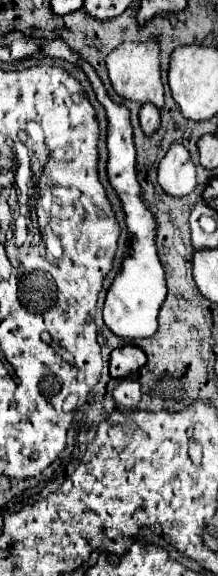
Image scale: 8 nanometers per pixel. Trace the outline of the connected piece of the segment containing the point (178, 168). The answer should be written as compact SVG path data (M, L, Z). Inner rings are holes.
M172 143L170 151L158 165L158 183L168 195L182 197L194 191L196 183L196 165L190 159L184 143Z

